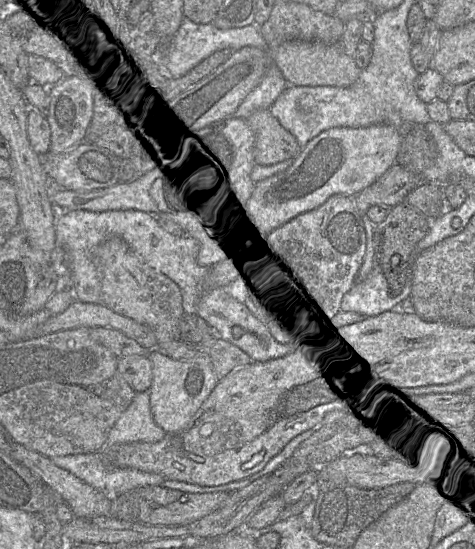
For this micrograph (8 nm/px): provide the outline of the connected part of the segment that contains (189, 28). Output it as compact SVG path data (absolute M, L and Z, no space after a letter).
M184 18L173 40L167 48L157 47L156 52L152 55L151 62L164 82L169 84L187 74L200 62L217 51L228 50L233 52L247 46L257 47L269 52L259 27L254 24L242 28L218 29L212 24L195 24Z

